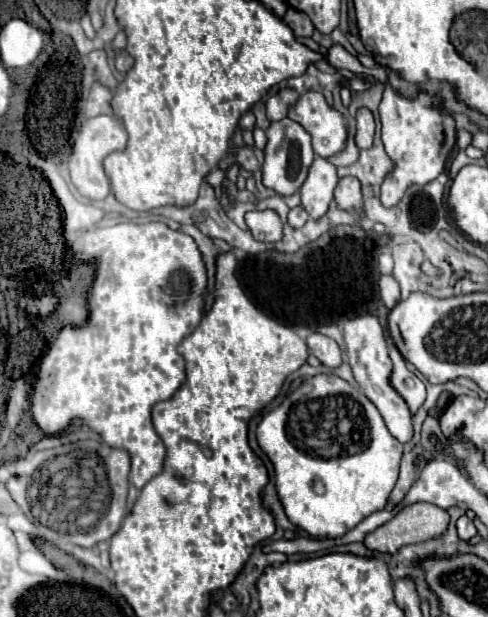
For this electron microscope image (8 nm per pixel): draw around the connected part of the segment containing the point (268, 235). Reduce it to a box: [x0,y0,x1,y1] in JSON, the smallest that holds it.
[246,209,284,243]

